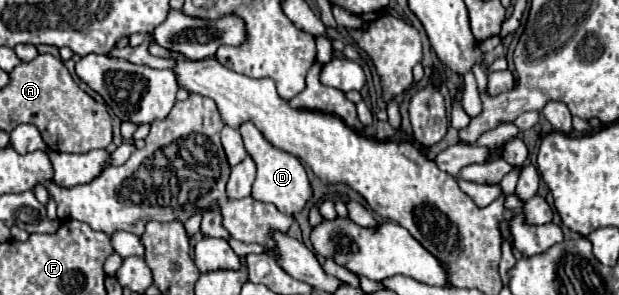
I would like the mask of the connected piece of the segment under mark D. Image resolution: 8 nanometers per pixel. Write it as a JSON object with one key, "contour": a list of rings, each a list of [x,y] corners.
{"contour":[[[250,122],[240,126],[240,134],[242,134],[242,140],[244,140],[244,146],[246,146],[248,154],[254,158],[254,162],[258,166],[258,176],[256,176],[256,182],[252,186],[252,196],[256,200],[260,200],[260,202],[276,204],[276,208],[280,212],[288,214],[288,216],[298,214],[312,198],[312,184],[308,180],[308,174],[306,174],[302,162],[296,156],[292,156],[292,154],[288,154],[284,150],[274,148],[262,136],[262,132],[254,124],[250,124]]]}

